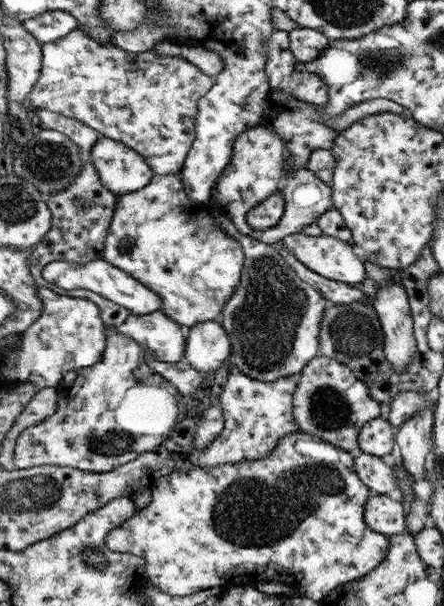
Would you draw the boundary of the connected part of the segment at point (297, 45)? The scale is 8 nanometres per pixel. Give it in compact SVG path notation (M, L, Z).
M296 28L290 31L291 51L301 63L310 63L319 58L323 50L330 45L327 36L318 30Z

